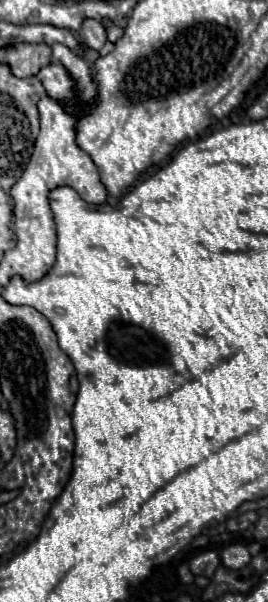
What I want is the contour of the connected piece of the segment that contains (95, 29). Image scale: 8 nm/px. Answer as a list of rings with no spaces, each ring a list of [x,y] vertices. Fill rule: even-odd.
[[[86,18],[86,20],[82,22],[80,34],[82,34],[82,38],[86,40],[86,44],[88,44],[90,48],[94,48],[94,50],[100,50],[100,48],[104,46],[104,42],[106,42],[106,30],[104,30],[102,24],[100,24],[98,20],[94,20],[94,18]]]

